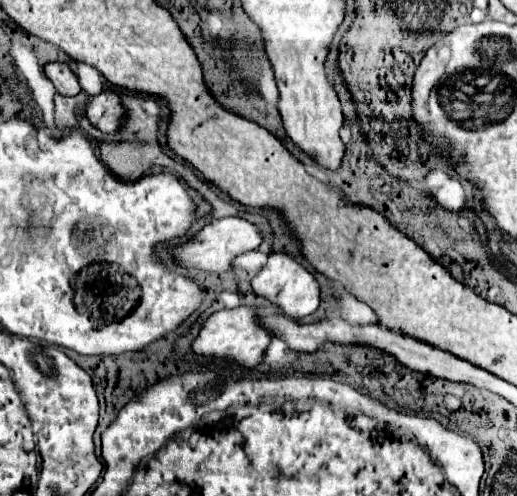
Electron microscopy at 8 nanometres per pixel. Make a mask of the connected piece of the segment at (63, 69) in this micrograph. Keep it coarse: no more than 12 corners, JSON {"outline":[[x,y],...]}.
{"outline":[[66,62],[44,64],[46,76],[56,90],[82,92],[76,74]]}

